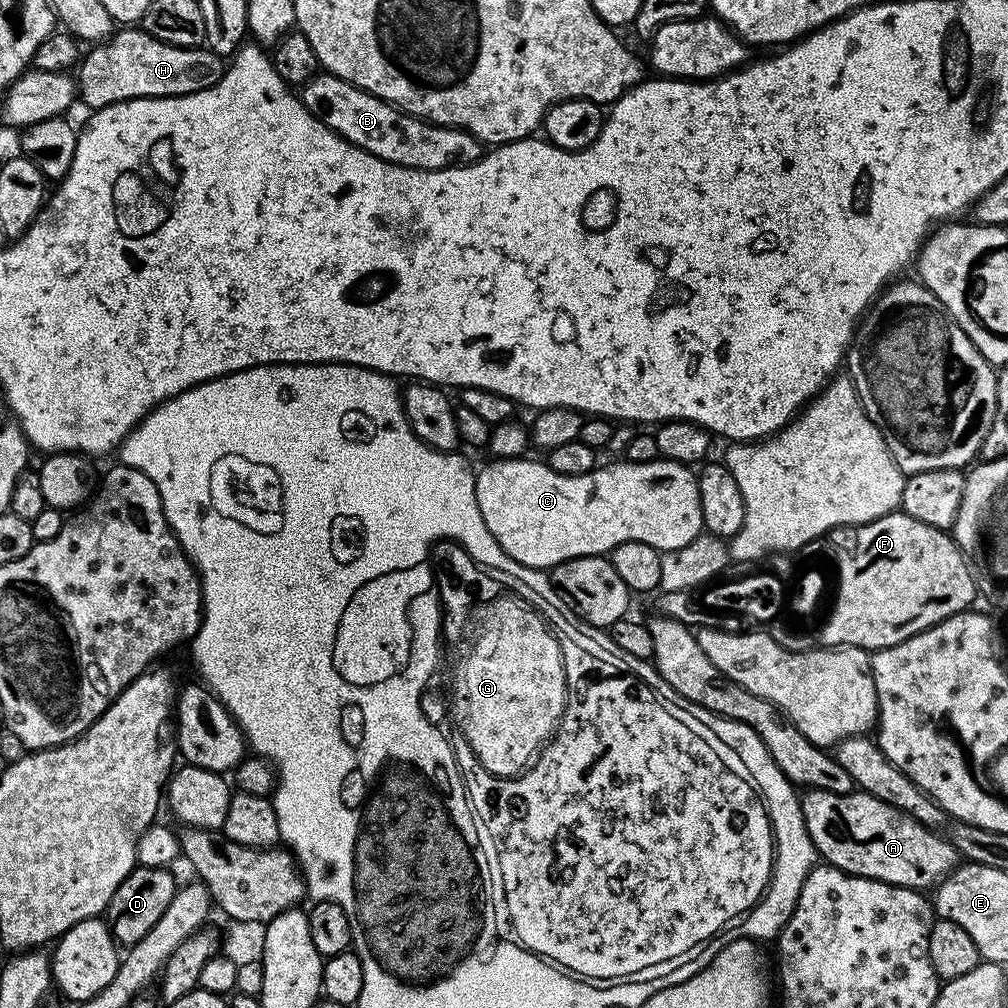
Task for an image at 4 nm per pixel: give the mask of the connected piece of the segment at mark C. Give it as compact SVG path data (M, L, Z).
M517 458L514 460L493 459L491 461L492 464L486 465L481 472L477 471L475 473L478 510L482 510L482 522L486 522L486 530L490 530L490 534L494 534L498 546L502 546L502 550L506 554L510 554L510 558L514 558L514 562L522 562L522 566L551 570L556 564L566 562L570 558L578 558L579 556L602 556L611 553L612 549L618 547L622 542L630 542L631 540L634 542L646 542L650 546L660 549L661 553L663 553L678 550L680 547L694 542L696 536L704 532L702 506L700 505L700 482L697 473L687 464L679 464L673 460L657 458L650 462L642 462L641 464L619 462L620 464L608 464L605 468L603 468L603 466L597 466L593 468L591 472L587 472L581 476L567 476L566 474L558 474L555 472L543 459L528 459L529 458Z

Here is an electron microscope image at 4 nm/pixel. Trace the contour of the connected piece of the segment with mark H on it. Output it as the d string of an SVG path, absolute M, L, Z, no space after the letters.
M124 26L113 31L103 42L96 42L92 48L83 53L78 64L78 96L88 110L105 108L107 104L120 104L123 100L143 100L146 96L185 96L198 94L198 90L206 90L214 86L224 77L225 61L214 54L207 46L183 48L170 46L166 42L158 42L140 26Z

